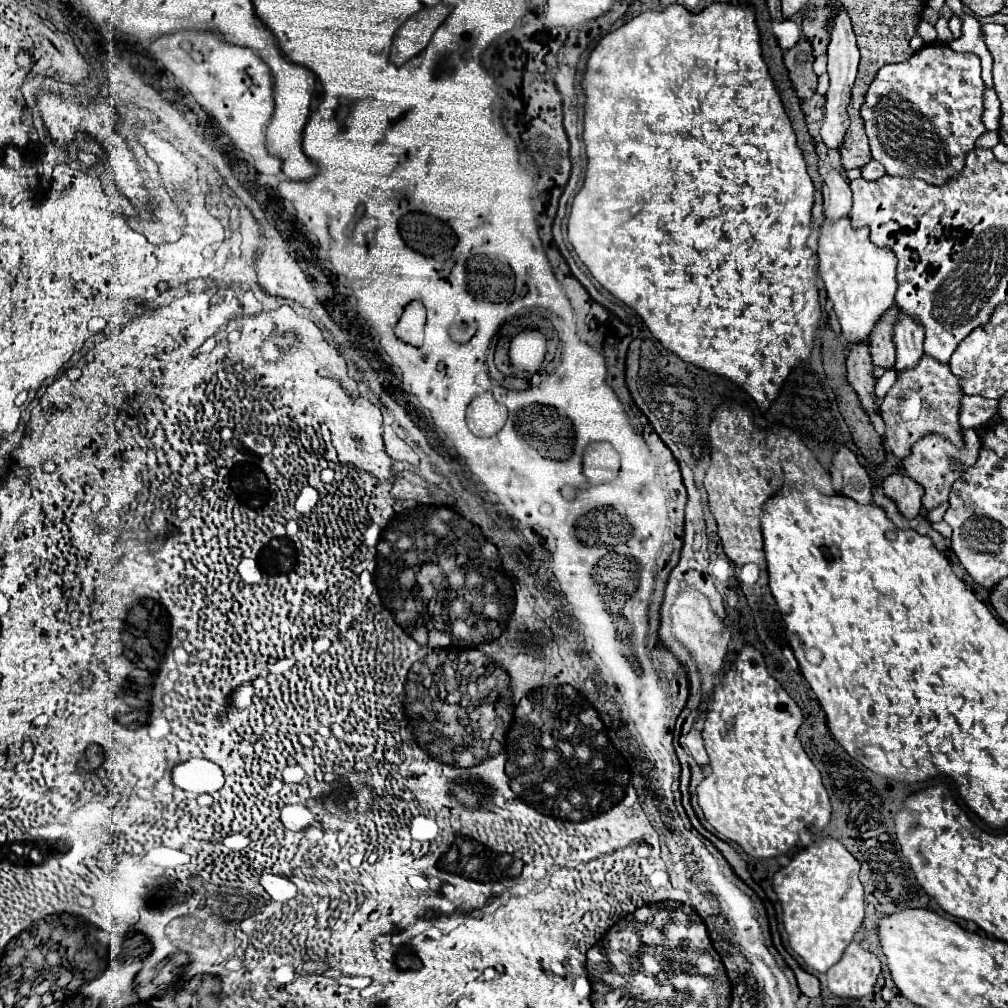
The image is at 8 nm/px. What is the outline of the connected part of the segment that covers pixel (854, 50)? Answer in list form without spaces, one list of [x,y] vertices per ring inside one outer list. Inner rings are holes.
[[[840,11],[832,29],[832,39],[828,45],[828,75],[830,75],[830,89],[826,93],[826,105],[824,105],[824,123],[820,127],[820,137],[822,143],[830,149],[840,149],[842,141],[844,141],[844,133],[848,129],[848,103],[850,103],[850,89],[854,85],[856,79],[856,71],[858,71],[858,47],[856,47],[856,37],[850,25],[850,17]]]

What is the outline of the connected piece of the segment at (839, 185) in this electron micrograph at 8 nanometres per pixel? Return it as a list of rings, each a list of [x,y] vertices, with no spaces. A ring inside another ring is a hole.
[[[832,169],[824,175],[826,185],[826,219],[838,221],[840,217],[846,217],[852,209],[852,193],[848,187],[848,179],[840,175],[840,171]]]

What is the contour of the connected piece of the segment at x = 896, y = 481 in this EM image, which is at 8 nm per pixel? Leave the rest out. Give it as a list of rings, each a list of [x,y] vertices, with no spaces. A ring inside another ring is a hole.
[[[890,475],[884,479],[882,483],[882,491],[884,495],[888,495],[888,499],[892,499],[900,511],[902,517],[906,519],[914,519],[922,507],[920,499],[924,495],[924,489],[918,487],[916,481],[912,481],[906,475]]]

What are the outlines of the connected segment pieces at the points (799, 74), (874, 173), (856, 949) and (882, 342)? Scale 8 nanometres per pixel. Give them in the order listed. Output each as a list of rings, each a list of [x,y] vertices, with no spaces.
[[[800,41],[790,51],[784,53],[784,65],[788,69],[792,87],[800,99],[810,99],[814,95],[818,77],[812,71],[812,63],[814,55],[812,45],[808,41]]]
[[[872,159],[866,167],[862,167],[862,177],[868,179],[868,181],[874,181],[878,177],[882,177],[886,173],[886,169],[882,167],[882,163],[878,163],[876,159]]]
[[[852,943],[842,959],[826,971],[828,987],[838,997],[864,997],[874,991],[880,975],[880,961],[874,953]]]
[[[892,305],[892,311],[888,309],[880,317],[880,323],[876,323],[876,327],[872,329],[872,335],[868,337],[874,367],[894,369],[896,349],[894,349],[894,343],[892,343],[892,327],[894,327],[896,315],[898,315],[898,307]]]

